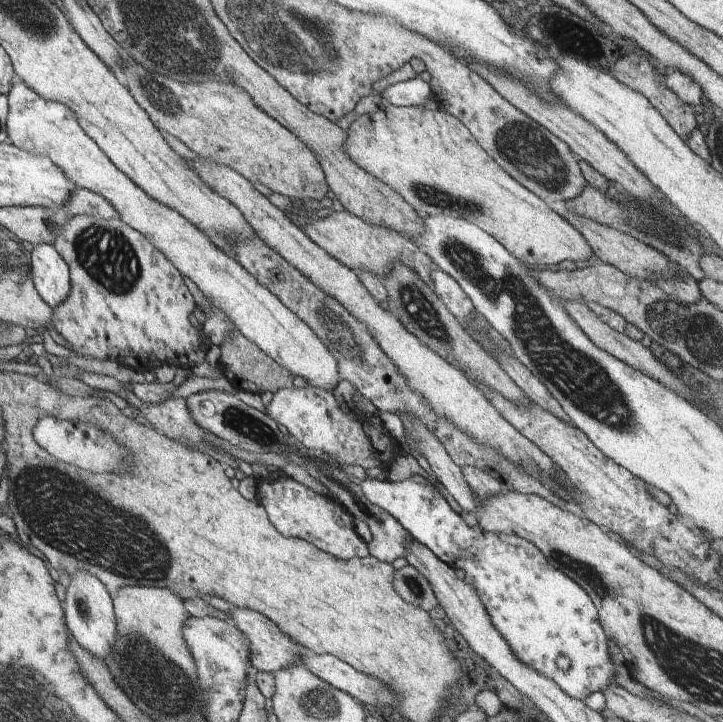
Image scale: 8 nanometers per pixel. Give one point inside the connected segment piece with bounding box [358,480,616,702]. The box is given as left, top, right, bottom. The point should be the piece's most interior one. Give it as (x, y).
(542, 613)

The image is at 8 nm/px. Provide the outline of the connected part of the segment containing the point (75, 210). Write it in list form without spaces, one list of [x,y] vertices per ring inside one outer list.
[[[76,187],[76,190],[72,192],[65,208],[72,215],[90,214],[102,219],[119,218],[118,212],[110,202],[106,201],[106,198],[81,187]]]

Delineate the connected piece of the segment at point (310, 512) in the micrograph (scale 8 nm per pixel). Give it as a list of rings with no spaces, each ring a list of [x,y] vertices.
[[[290,477],[267,482],[259,479],[256,482],[256,498],[260,504],[267,508],[268,516],[272,524],[284,536],[296,537],[316,545],[316,548],[342,560],[365,558],[370,554],[370,548],[366,548],[366,542],[354,532],[354,518],[348,510],[332,496],[321,496],[314,490],[302,486]]]

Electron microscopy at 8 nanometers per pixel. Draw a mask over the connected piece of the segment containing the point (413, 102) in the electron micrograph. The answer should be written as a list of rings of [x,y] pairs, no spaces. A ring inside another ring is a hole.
[[[416,77],[388,86],[381,93],[383,99],[396,107],[423,106],[434,99],[431,84]]]

